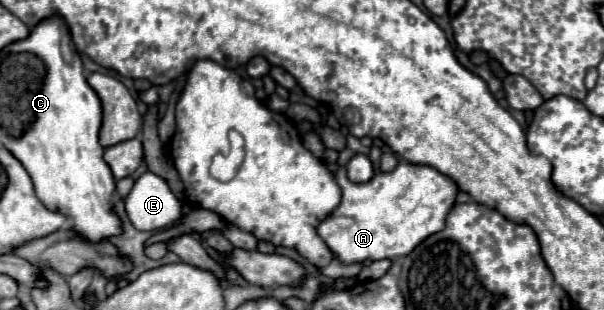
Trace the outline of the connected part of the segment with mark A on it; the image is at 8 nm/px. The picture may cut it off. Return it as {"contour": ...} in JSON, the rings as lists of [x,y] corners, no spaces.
{"contour":[[[399,161],[389,173],[377,173],[367,183],[351,183],[341,167],[337,183],[343,189],[341,205],[319,225],[319,235],[335,257],[343,263],[363,263],[367,259],[395,259],[409,255],[421,241],[445,227],[445,217],[455,205],[457,183],[427,165]]]}

